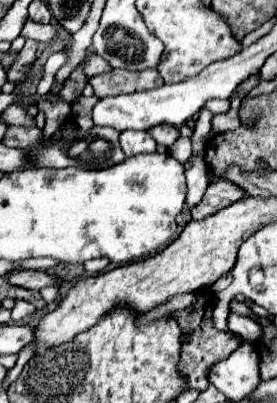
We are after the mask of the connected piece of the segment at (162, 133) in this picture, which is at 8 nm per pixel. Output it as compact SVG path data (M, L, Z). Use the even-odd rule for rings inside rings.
M159 124L155 128L149 128L149 132L155 138L155 142L163 146L171 146L179 138L179 128L169 126L169 124Z

